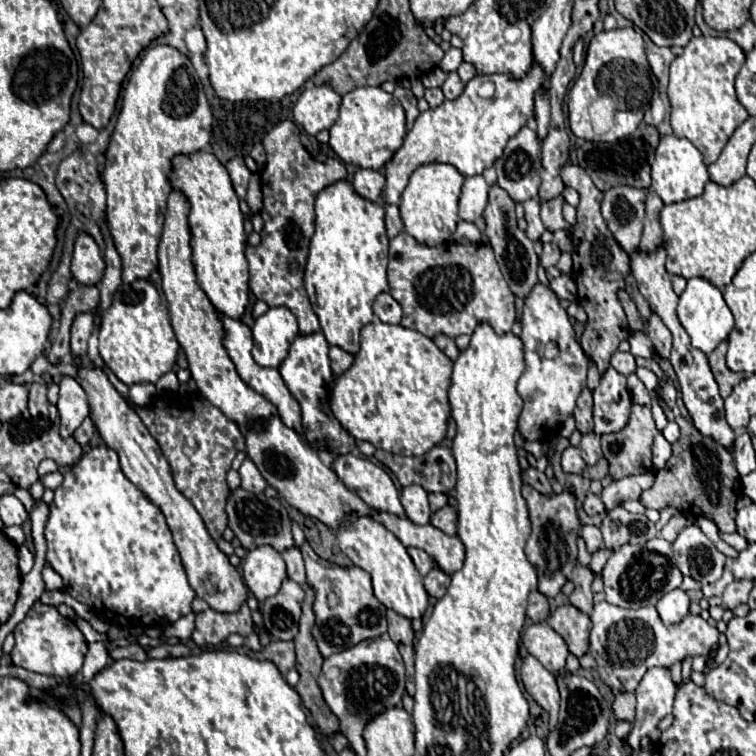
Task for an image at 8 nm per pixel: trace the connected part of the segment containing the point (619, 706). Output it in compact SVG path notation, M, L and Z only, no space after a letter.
M618 693L614 699L614 715L616 719L624 721L634 721L634 711L636 711L636 699L632 693Z

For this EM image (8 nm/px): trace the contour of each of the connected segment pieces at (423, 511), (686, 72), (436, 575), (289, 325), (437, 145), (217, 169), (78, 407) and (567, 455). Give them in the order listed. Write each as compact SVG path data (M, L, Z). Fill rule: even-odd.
M410 485L404 487L402 495L400 495L402 507L406 511L406 517L412 523L418 525L426 525L430 523L430 507L428 507L428 493L420 487L420 485Z
M692 37L690 43L684 47L684 53L678 55L670 65L670 85L668 85L668 99L672 105L672 129L674 135L686 137L694 143L694 147L704 155L704 163L710 165L718 159L720 151L724 149L726 141L734 133L738 125L748 119L748 111L738 101L734 91L734 79L740 67L744 65L744 51L728 37Z
M434 567L434 569L424 577L424 587L426 587L428 595L430 595L430 597L436 597L436 599L440 599L440 597L446 593L448 583L450 583L450 575L446 575L446 573L444 573L442 569L438 569L438 567Z
M272 307L268 313L258 317L252 327L252 357L260 367L278 369L286 359L292 339L298 335L298 323L290 309Z
M532 65L528 75L520 81L514 81L508 75L476 75L466 83L466 89L460 97L444 101L440 107L420 113L402 147L394 151L392 159L384 167L384 203L398 205L410 175L414 173L414 169L426 163L454 165L464 177L482 175L482 171L492 167L494 161L502 155L508 139L512 139L530 117L534 117L534 93L542 85L542 81L544 71L538 65ZM484 81L492 81L496 85L496 93L490 99L482 99L478 95L478 87Z
M198 151L192 155L178 155L172 161L172 187L186 193L190 201L190 229L192 229L192 261L196 267L198 285L208 295L210 303L230 319L242 319L250 301L248 261L244 257L248 237L244 231L244 215L238 205L232 181L226 167L216 155Z
M62 377L60 399L56 407L60 413L60 435L70 437L90 413L86 391L74 377Z
M568 447L562 453L562 469L564 469L564 473L576 473L576 475L580 475L584 471L586 463L584 463L584 459L582 459L580 453L582 451L578 447Z

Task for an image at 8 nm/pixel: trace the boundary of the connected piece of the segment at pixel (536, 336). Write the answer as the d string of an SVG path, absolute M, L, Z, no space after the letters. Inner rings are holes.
M536 283L532 295L524 299L522 335L526 369L518 381L518 393L524 399L524 409L518 419L518 431L526 441L548 441L564 419L568 419L576 407L580 391L586 387L588 357L576 341L574 327L562 309L558 295L544 283Z

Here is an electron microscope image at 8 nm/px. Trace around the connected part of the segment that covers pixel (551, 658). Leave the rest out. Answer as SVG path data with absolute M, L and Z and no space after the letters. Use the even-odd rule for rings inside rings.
M532 623L522 635L522 643L550 673L564 671L568 647L548 623Z

